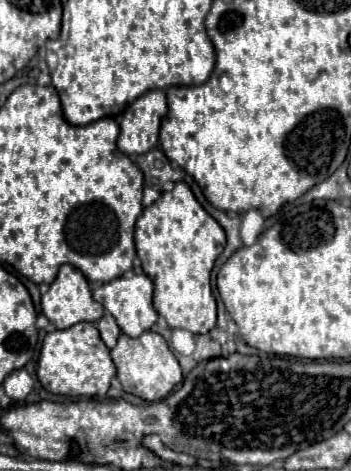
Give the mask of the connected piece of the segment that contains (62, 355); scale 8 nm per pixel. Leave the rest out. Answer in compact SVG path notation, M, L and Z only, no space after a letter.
M77 323L65 331L47 333L37 361L37 379L45 391L69 397L105 397L113 377L115 365L93 323Z

